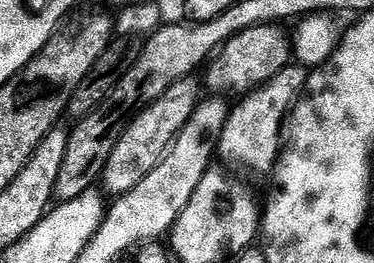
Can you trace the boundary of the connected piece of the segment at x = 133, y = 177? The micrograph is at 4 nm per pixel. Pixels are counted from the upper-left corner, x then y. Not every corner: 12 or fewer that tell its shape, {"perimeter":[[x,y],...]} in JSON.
{"perimeter":[[183,78],[122,131],[102,171],[129,193],[157,168],[200,103]]}

